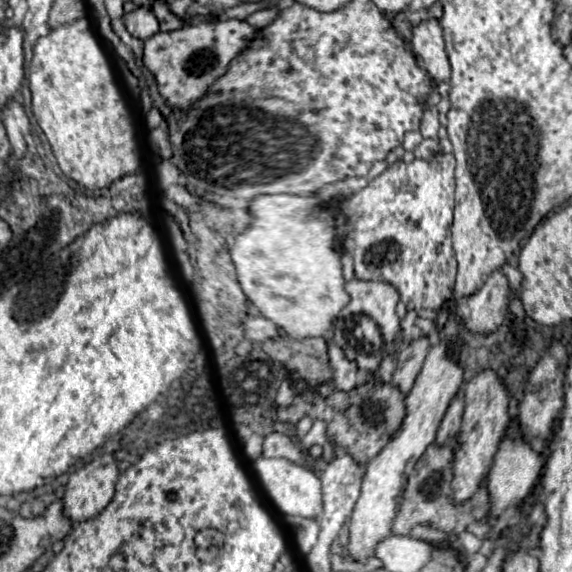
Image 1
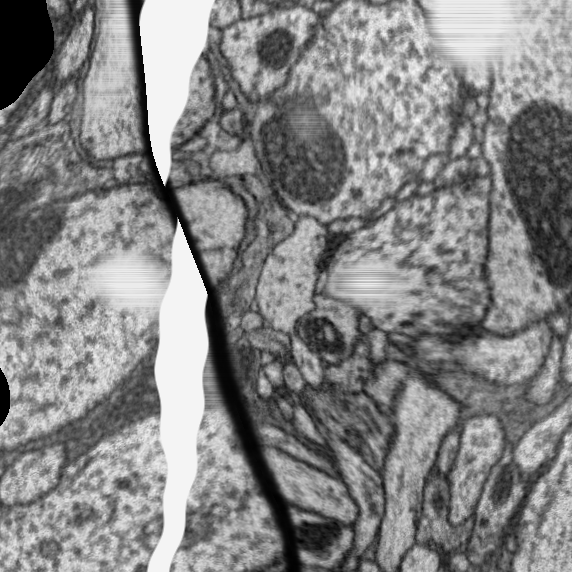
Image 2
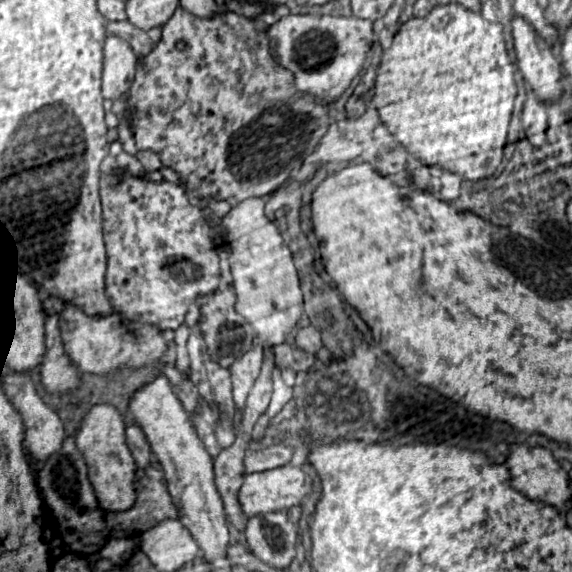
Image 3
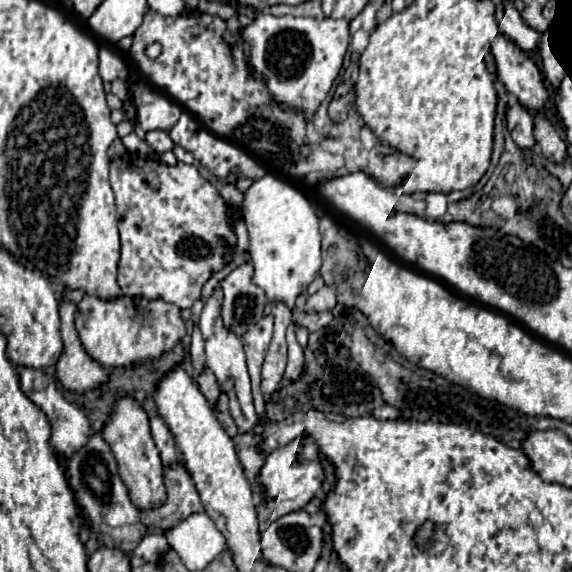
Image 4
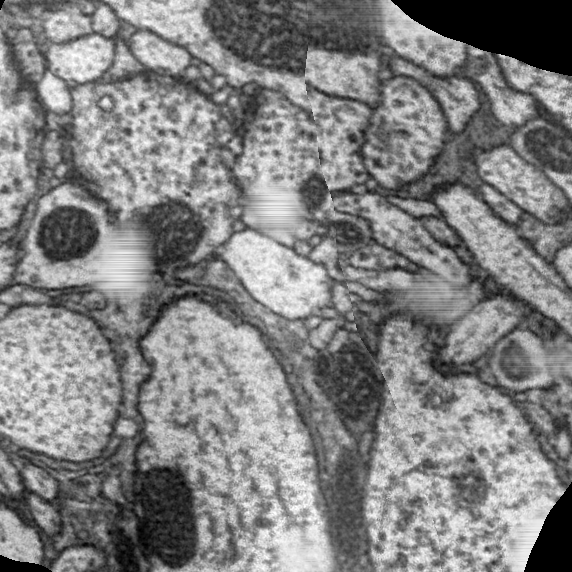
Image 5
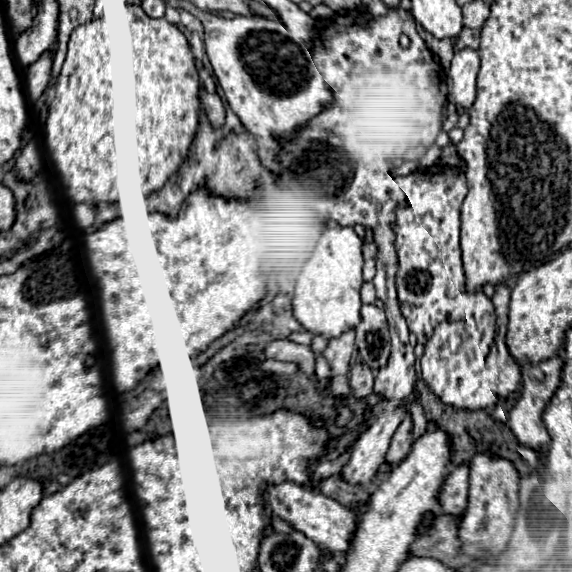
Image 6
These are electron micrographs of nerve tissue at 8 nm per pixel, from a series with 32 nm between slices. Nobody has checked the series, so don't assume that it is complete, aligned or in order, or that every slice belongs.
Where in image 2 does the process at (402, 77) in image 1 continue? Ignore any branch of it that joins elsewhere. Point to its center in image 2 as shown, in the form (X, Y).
(369, 89)

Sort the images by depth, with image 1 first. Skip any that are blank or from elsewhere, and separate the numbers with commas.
1, 2, 3, 4, 5, 6

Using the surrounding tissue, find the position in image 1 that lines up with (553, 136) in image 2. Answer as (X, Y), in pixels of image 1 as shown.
(506, 121)

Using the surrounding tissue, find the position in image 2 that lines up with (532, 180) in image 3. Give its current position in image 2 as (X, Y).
(41, 155)

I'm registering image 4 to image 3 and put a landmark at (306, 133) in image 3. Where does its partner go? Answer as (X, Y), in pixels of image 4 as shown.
(292, 141)

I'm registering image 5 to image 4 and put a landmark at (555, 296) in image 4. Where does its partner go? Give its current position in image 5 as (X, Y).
(179, 567)

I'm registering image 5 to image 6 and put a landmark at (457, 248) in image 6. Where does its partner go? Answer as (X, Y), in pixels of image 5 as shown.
(329, 96)

